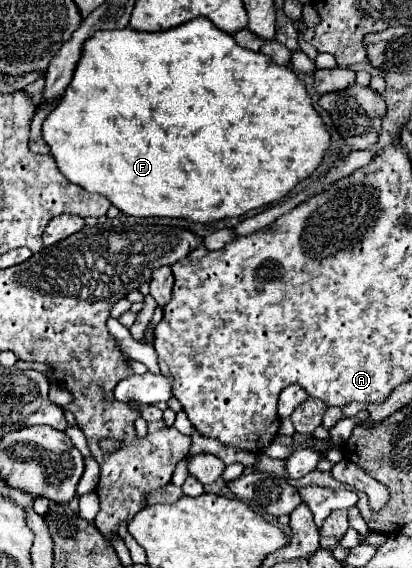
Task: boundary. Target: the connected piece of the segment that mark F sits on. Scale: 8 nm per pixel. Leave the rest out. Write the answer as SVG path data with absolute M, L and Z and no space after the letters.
M194 18L178 28L152 34L136 32L132 28L96 32L96 36L84 44L84 56L80 58L74 78L66 88L60 104L44 120L42 136L50 146L50 154L54 156L56 166L72 184L78 184L88 192L104 194L122 214L136 218L184 218L198 224L236 218L264 204L286 198L302 180L310 178L318 170L330 148L330 132L326 130L320 114L314 110L312 98L306 92L302 80L298 80L298 76L288 66L278 66L268 56L238 46L230 34L220 32L208 18Z

